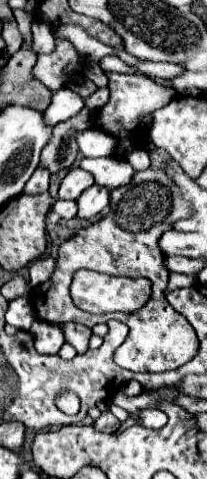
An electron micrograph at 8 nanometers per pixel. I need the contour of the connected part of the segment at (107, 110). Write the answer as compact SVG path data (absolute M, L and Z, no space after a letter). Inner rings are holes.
M109 72L109 102L97 112L95 126L107 134L111 134L117 140L117 148L113 150L115 158L127 158L129 150L145 148L149 142L147 128L143 126L145 116L151 116L155 110L167 106L171 98L177 94L173 88L167 88L163 84L157 84L155 80L147 76L131 76L131 74L115 74Z

